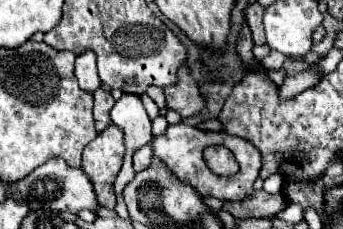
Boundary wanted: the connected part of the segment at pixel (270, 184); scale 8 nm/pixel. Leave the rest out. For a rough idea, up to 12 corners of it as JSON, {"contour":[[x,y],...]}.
{"contour":[[279,174],[264,180],[263,189],[270,194],[282,190],[284,180]]}

